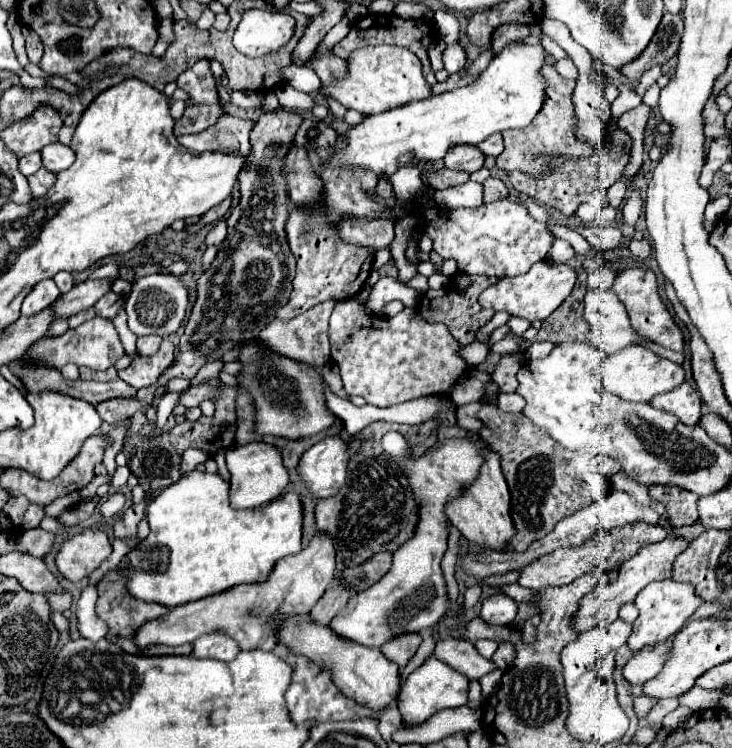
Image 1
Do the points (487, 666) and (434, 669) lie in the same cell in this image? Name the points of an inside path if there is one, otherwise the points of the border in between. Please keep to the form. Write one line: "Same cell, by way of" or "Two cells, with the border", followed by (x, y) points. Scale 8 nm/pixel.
Two cells, with the border (433, 655), (438, 660), (442, 660), (442, 662), (450, 665), (454, 670), (462, 672), (471, 680)

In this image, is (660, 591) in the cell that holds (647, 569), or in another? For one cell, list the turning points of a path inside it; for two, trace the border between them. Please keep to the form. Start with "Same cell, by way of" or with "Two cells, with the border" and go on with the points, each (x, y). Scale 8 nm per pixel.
Two cells, with the border (634, 603), (634, 600), (638, 597), (638, 594), (641, 593), (641, 591), (645, 589), (646, 586), (649, 586), (652, 582), (672, 579)

